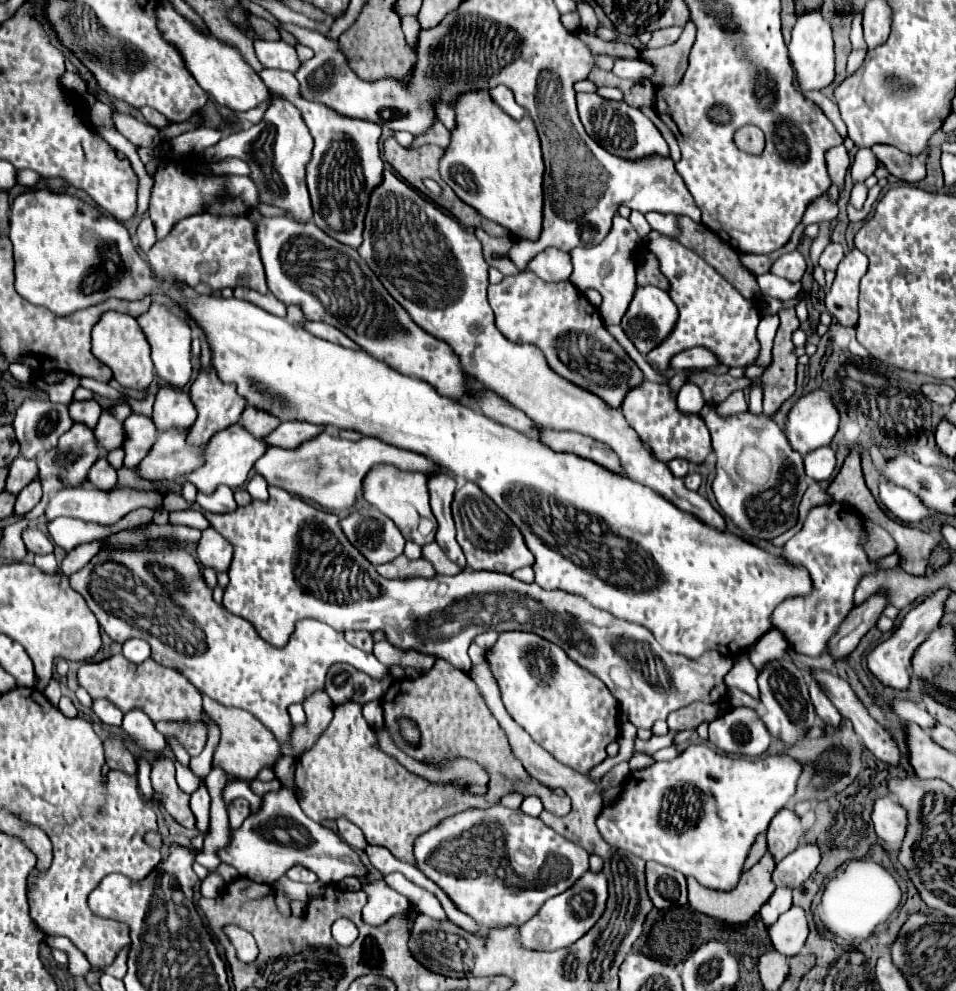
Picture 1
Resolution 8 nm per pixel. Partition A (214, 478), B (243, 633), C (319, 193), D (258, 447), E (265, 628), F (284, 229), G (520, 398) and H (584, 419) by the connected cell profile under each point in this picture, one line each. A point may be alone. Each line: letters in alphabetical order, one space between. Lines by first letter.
A D
B
C
E
F
G H

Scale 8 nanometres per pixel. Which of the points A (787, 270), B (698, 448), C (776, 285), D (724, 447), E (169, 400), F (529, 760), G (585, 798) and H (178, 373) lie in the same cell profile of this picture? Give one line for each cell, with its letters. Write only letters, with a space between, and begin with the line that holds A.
A
B
C
D
E
F G
H

